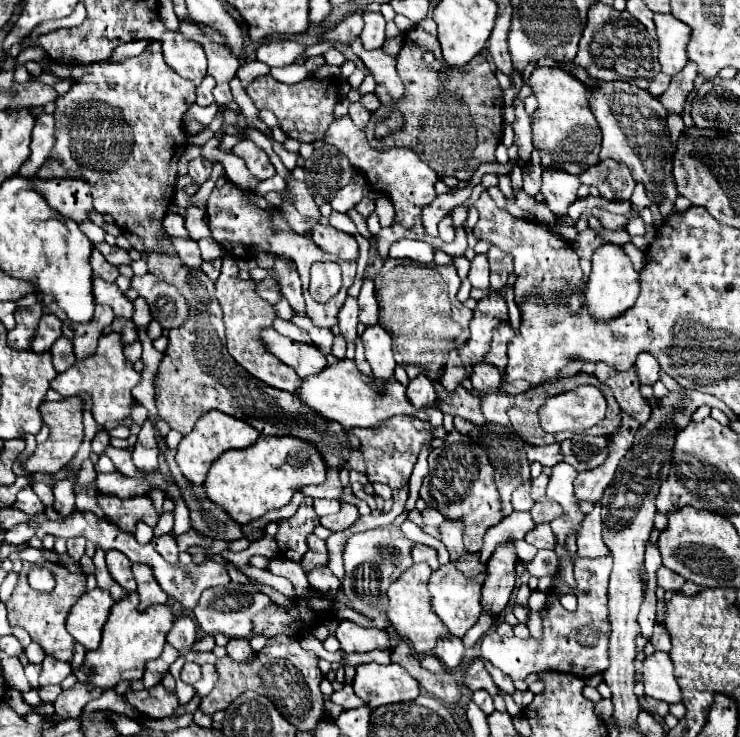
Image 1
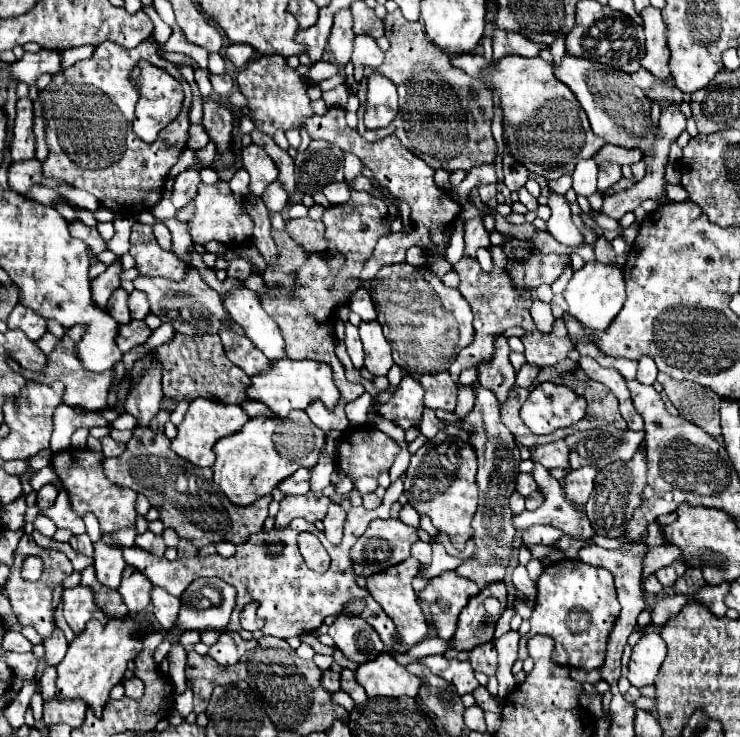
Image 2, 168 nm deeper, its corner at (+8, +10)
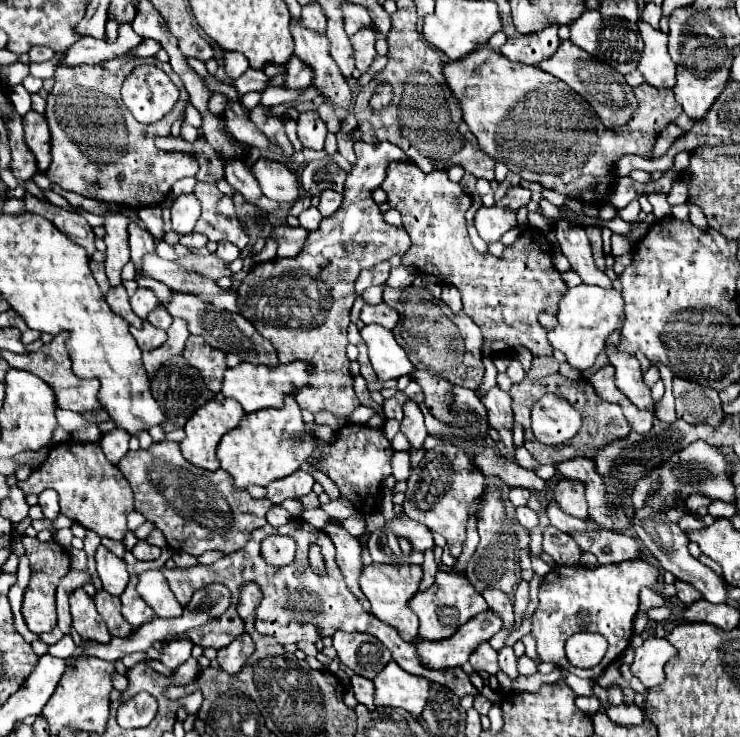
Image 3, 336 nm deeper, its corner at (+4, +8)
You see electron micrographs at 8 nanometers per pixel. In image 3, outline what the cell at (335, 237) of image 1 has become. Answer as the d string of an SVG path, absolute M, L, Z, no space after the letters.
M282 224L282 226L276 226L272 230L272 236L278 238L278 258L292 258L296 254L300 254L306 238L308 238L308 230L302 228L302 226L288 226L288 224Z

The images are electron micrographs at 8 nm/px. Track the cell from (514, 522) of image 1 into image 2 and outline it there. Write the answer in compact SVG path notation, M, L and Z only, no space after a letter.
M532 460L534 468L532 475L539 488L545 495L544 504L536 508L534 512L522 512L520 516L514 516L514 528L530 528L532 524L550 524L554 528L560 528L564 534L580 540L590 540L594 536L594 530L590 526L590 520L586 514L580 514L576 506L572 506L564 494L558 480L554 480L544 466L540 466L538 460Z

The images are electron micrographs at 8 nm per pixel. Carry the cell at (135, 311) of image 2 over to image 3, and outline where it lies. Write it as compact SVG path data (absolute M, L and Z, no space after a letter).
M138 288L136 294L130 298L130 304L136 316L146 318L158 306L158 298L152 294L150 288Z

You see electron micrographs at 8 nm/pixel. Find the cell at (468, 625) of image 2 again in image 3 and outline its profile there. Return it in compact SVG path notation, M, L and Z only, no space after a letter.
M486 610L460 626L452 638L440 642L416 640L414 646L420 650L420 658L428 668L454 668L466 664L472 650L488 642L500 628L502 618L494 610Z

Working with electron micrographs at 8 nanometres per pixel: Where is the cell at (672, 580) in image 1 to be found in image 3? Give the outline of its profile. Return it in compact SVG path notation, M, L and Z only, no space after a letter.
M676 578L676 580L674 580L674 586L676 586L676 596L678 596L684 604L690 604L690 602L702 598L702 594L700 594L690 582L684 582L684 580Z

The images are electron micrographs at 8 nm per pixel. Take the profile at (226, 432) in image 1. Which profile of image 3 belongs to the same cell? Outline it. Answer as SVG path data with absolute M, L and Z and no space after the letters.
M226 398L224 402L216 402L216 400L206 402L202 408L198 408L198 410L190 416L190 420L188 420L186 426L184 426L186 440L180 442L182 456L184 456L188 462L192 462L194 466L200 466L200 468L206 468L206 470L216 470L216 468L220 468L220 462L218 462L218 458L216 458L216 446L218 446L220 438L222 438L226 432L234 430L234 428L242 422L244 414L246 414L244 408L242 408L236 400L232 400L232 398Z

